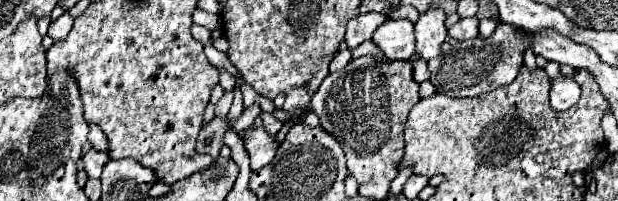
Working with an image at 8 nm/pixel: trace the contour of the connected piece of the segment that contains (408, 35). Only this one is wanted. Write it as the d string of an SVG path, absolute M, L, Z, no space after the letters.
M408 20L384 22L372 40L390 60L410 60L414 56L414 24Z

